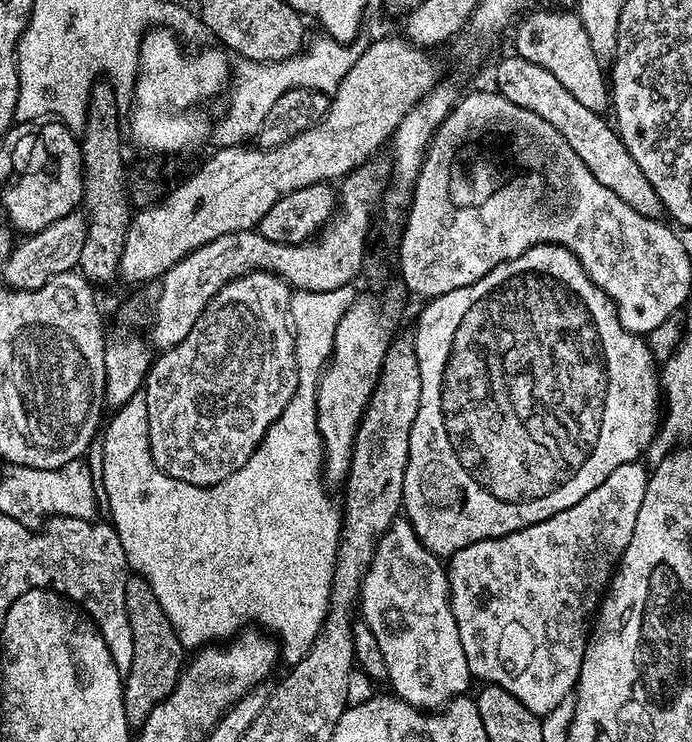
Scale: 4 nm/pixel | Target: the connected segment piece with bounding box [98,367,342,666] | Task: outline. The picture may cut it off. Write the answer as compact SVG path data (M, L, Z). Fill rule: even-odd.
M318 367L298 368L298 386L294 390L294 398L290 398L290 402L286 402L286 410L282 410L280 417L266 430L262 442L256 447L254 454L250 454L248 461L238 470L234 470L234 474L230 474L230 478L217 484L182 482L178 478L170 478L170 474L166 474L157 466L152 457L152 451L150 451L146 398L142 394L137 394L120 408L115 409L114 416L116 417L109 422L105 432L103 429L104 461L100 464L100 470L98 466L98 472L100 476L104 475L102 496L103 499L104 496L108 499L108 512L112 515L110 523L115 528L118 538L121 539L129 569L146 582L150 582L150 590L154 590L159 604L162 605L162 610L166 610L166 618L170 618L170 626L174 626L174 630L178 634L178 642L182 642L182 646L186 650L199 650L213 642L227 641L229 638L235 637L245 627L244 620L257 620L261 624L257 625L271 633L278 641L278 652L283 663L285 660L285 665L291 666L302 662L302 658L310 650L314 638L318 638L321 628L324 627L324 619L328 613L328 599L330 598L336 551L340 545L342 516L337 505L335 508L331 498L324 493L324 488L326 489L325 481L322 479L324 446L320 443L320 431L316 421L316 391L320 385L321 371Z

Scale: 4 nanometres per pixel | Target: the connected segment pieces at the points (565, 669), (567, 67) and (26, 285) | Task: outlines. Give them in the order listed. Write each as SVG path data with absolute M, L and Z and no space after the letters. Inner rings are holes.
M643 463L623 464L602 482L594 490L586 494L574 506L554 514L537 524L526 526L517 532L511 532L505 536L499 536L493 540L479 540L462 550L455 552L447 561L446 571L448 573L448 594L452 601L452 613L454 622L458 626L458 638L462 638L462 650L466 654L468 671L473 677L476 676L484 684L496 684L502 690L514 694L522 706L534 713L535 716L543 718L548 712L554 710L556 706L567 696L573 695L576 683L582 670L582 658L588 645L590 635L590 621L595 617L602 597L620 563L624 557L626 546L630 546L630 538L634 534L634 522L640 520L642 512L642 498L646 498L646 486L648 485L649 469L643 468Z
M536 12L530 15L518 28L514 50L517 55L552 72L588 109L601 114L609 109L611 93L608 78L577 13Z
M75 210L46 228L31 233L24 238L24 242L19 241L13 247L11 255L5 260L5 283L18 289L40 289L50 278L73 271L81 260L87 229L87 215L83 211Z

